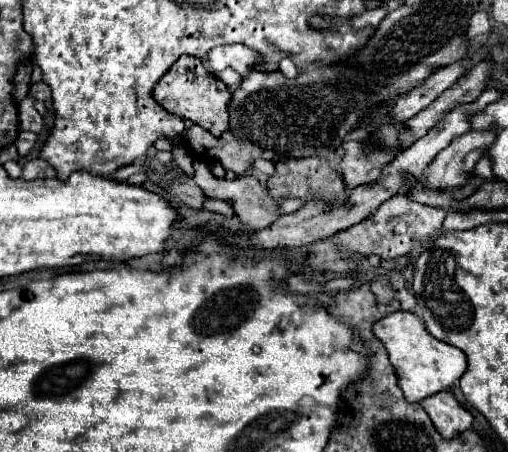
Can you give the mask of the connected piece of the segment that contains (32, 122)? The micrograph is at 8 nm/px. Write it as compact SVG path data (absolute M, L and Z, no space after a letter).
M28 93L20 105L18 105L18 117L20 117L20 129L22 131L34 131L40 133L44 129L44 119L40 117L40 113L34 107L34 97Z

